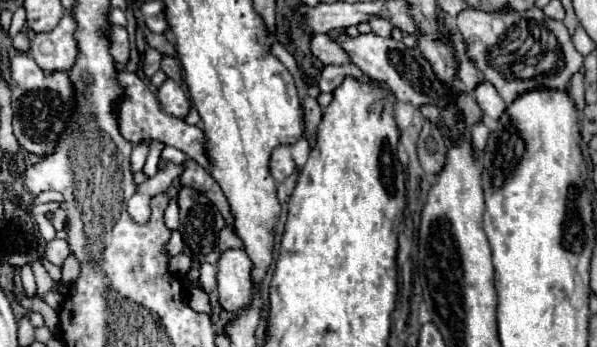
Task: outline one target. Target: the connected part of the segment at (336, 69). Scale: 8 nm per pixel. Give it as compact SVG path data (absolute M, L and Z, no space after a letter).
M345 64L345 66L325 66L321 70L321 76L319 76L319 88L321 92L333 92L341 86L343 78L365 78L363 72L355 66L355 64Z

